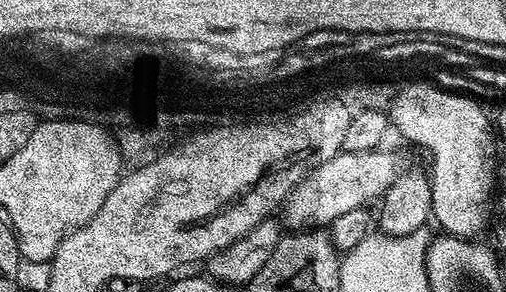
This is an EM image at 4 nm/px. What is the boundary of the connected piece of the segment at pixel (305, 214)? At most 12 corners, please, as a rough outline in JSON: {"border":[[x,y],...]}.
{"border":[[383,148],[337,153],[281,207],[287,228],[330,227],[382,199],[401,166]]}

